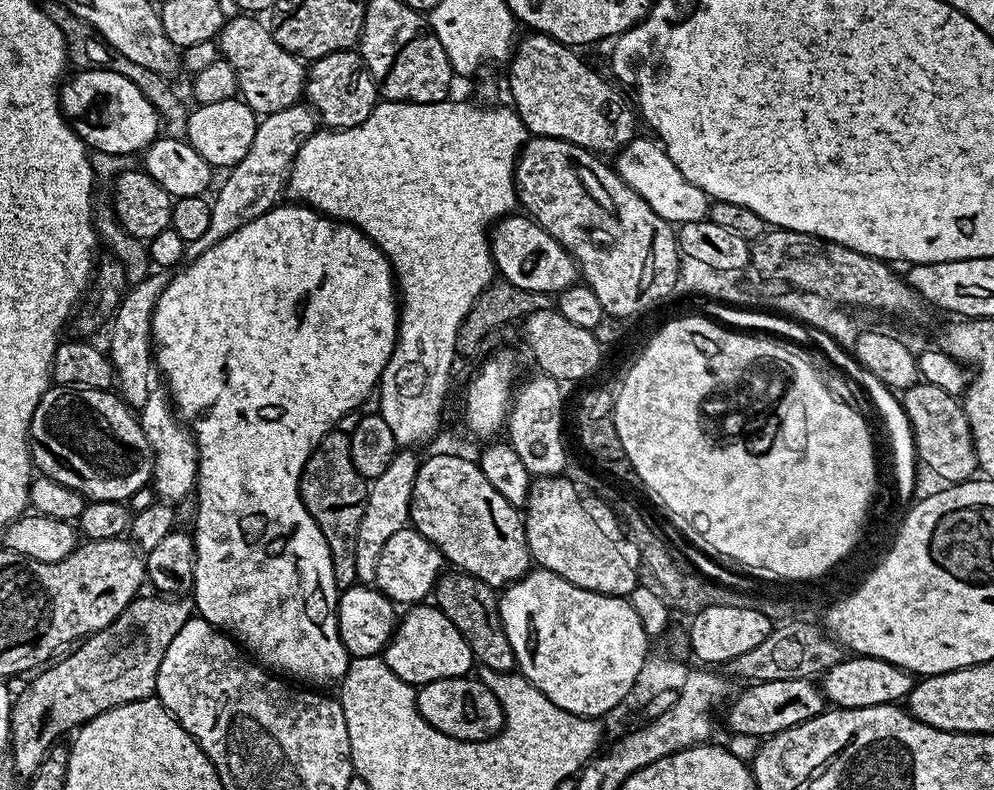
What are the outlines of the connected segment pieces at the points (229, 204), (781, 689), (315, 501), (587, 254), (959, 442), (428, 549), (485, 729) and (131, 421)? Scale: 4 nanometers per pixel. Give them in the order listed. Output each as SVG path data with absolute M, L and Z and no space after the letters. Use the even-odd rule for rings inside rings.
M304 102L290 105L286 110L278 110L274 114L263 117L257 126L254 140L250 143L246 156L230 168L228 177L215 189L216 197L211 197L210 224L200 238L186 244L189 257L201 256L210 246L222 242L234 230L238 230L246 222L266 214L277 207L276 200L286 192L288 171L292 169L298 150L318 131L316 109Z
M787 678L778 681L758 681L747 685L748 688L736 701L733 699L728 708L728 732L750 734L767 738L782 730L790 730L810 718L826 711L824 693L814 686L811 679Z
M339 430L328 432L320 439L318 446L310 454L306 466L300 475L300 497L318 530L322 530L322 538L326 538L326 546L330 546L330 558L334 566L334 582L337 589L351 588L357 583L358 565L354 559L358 546L358 526L362 526L362 514L366 510L369 481L364 479L358 470L354 470L354 458L350 458L349 433Z
M532 136L525 140L516 157L516 198L519 207L571 254L583 283L594 290L605 313L629 318L673 295L682 253L673 225L658 218L642 197L616 175L611 163L603 164L600 160L603 159L597 153L577 144L558 138Z
M917 382L903 389L904 413L912 427L912 437L919 463L924 464L944 482L967 480L977 471L976 451L972 449L972 433L964 417L963 403L942 386Z
M409 526L398 530L398 534L390 534L386 546L382 546L374 587L397 606L419 604L433 595L436 582L445 568L446 561L441 552L421 532Z
M471 675L454 678L438 678L429 684L419 685L416 705L426 722L450 738L458 738L470 743L489 740L504 729L502 706L494 698L494 690L485 686L483 679L472 680Z
M79 386L60 388L53 394L45 395L42 401L42 420L44 416L44 476L54 482L62 482L62 486L70 486L70 490L78 490L88 500L123 500L127 502L135 491L150 484L152 478L152 451L150 442L146 442L146 434L142 434L139 415L133 405L127 404L115 391L106 389L90 389Z

